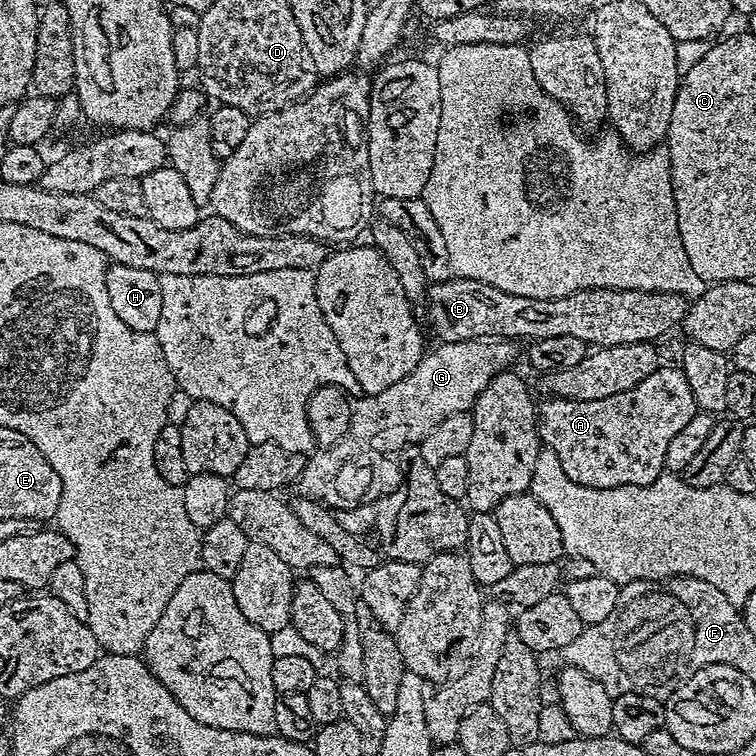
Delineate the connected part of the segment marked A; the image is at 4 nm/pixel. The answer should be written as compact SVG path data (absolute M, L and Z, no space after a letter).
M661 366L650 378L642 378L634 390L610 394L610 398L597 400L567 400L544 398L538 404L538 427L543 447L552 448L566 470L566 478L591 488L617 488L618 486L650 486L659 476L665 475L666 446L678 435L678 430L690 422L697 412L690 382L678 366Z

